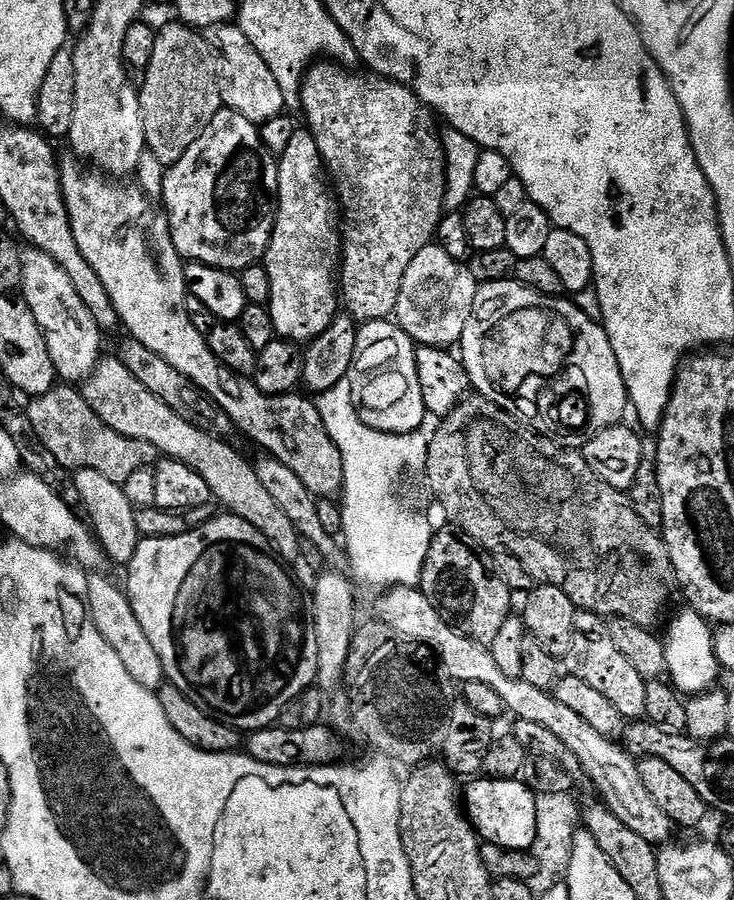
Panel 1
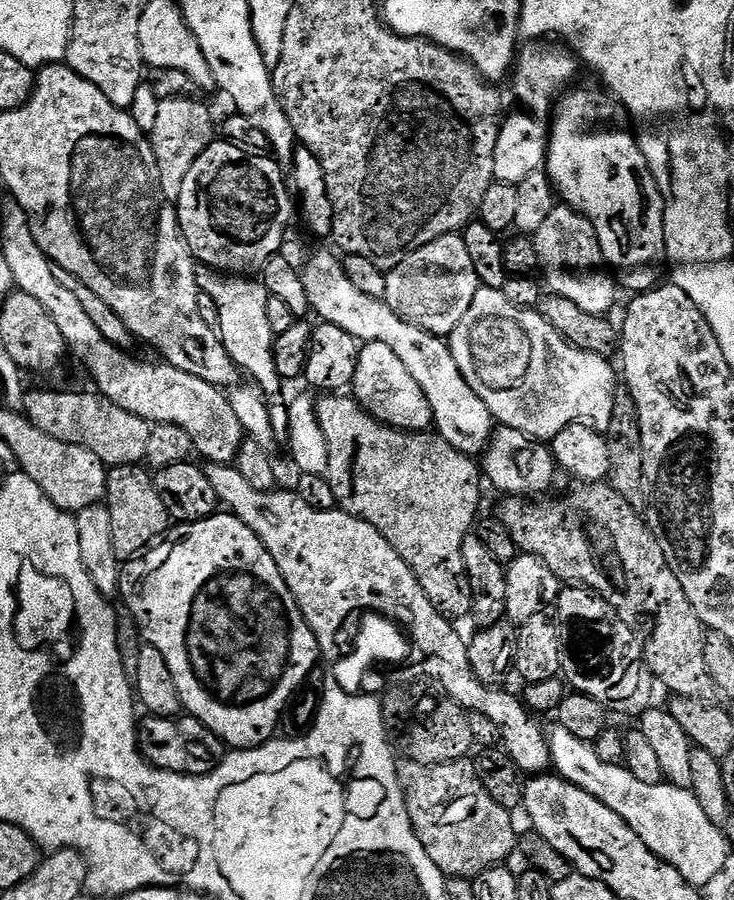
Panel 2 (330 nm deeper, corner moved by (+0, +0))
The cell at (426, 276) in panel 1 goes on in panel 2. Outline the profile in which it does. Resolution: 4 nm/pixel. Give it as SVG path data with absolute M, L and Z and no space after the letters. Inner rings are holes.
M453 234L422 246L422 250L414 250L414 254L387 273L386 294L382 299L398 318L430 334L448 338L458 322L466 318L466 310L470 310L470 302L474 302L474 294L481 286L463 235Z

